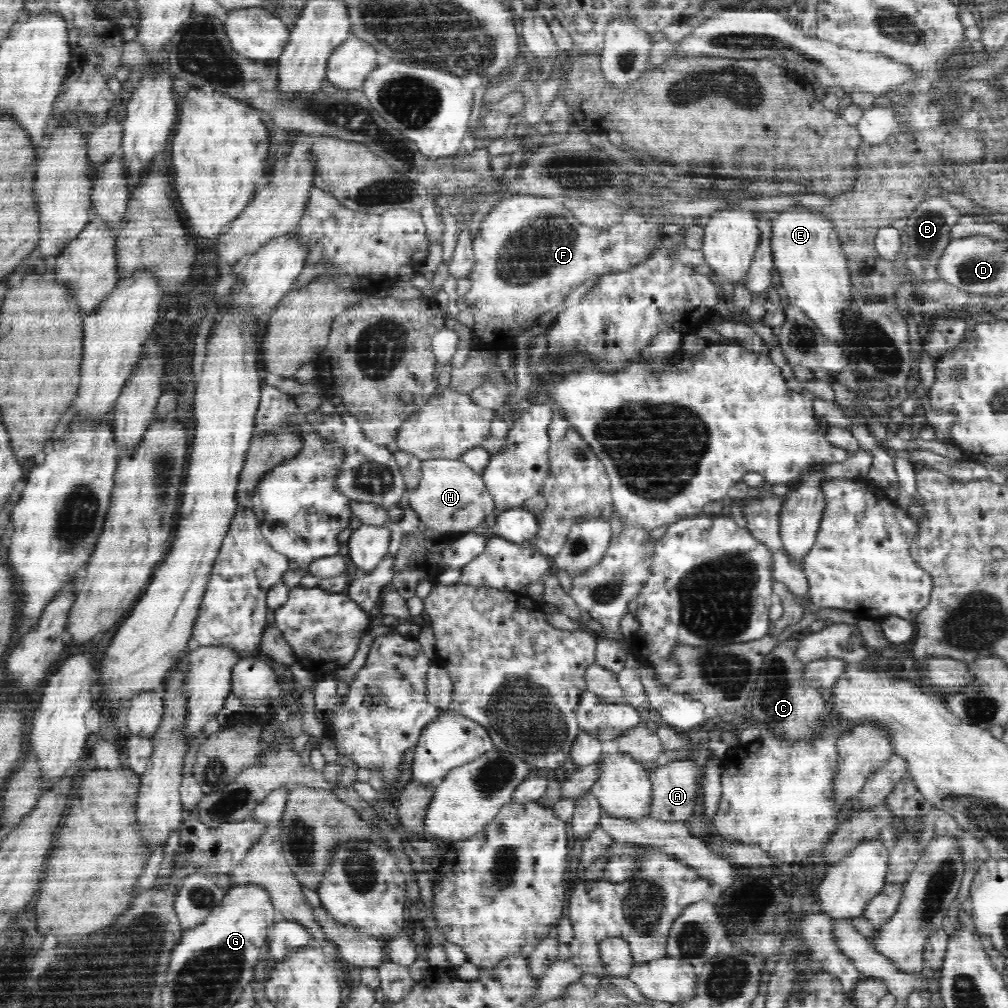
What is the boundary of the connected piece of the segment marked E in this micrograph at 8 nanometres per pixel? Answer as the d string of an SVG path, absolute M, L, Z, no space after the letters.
M782 210L772 218L771 247L774 268L781 276L781 285L786 290L790 305L797 306L819 326L824 337L842 346L845 334L842 316L854 305L855 300L847 258L840 245L832 221L816 210Z

